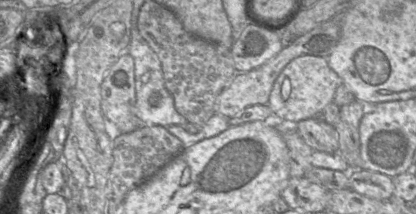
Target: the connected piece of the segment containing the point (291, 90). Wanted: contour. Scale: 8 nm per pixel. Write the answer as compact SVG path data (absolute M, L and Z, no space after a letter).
M302 55L290 61L275 80L269 100L275 119L271 121L285 121L287 124L309 118L321 117L323 109L334 100L335 91L342 83L342 79L334 72L327 58L314 55Z

